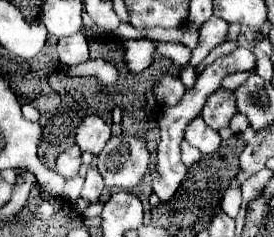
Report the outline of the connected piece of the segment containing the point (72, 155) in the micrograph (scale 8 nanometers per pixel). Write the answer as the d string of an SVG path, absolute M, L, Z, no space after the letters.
M73 145L71 149L63 151L59 157L57 157L57 173L61 173L63 177L75 177L79 167L81 167L81 149L77 145Z

